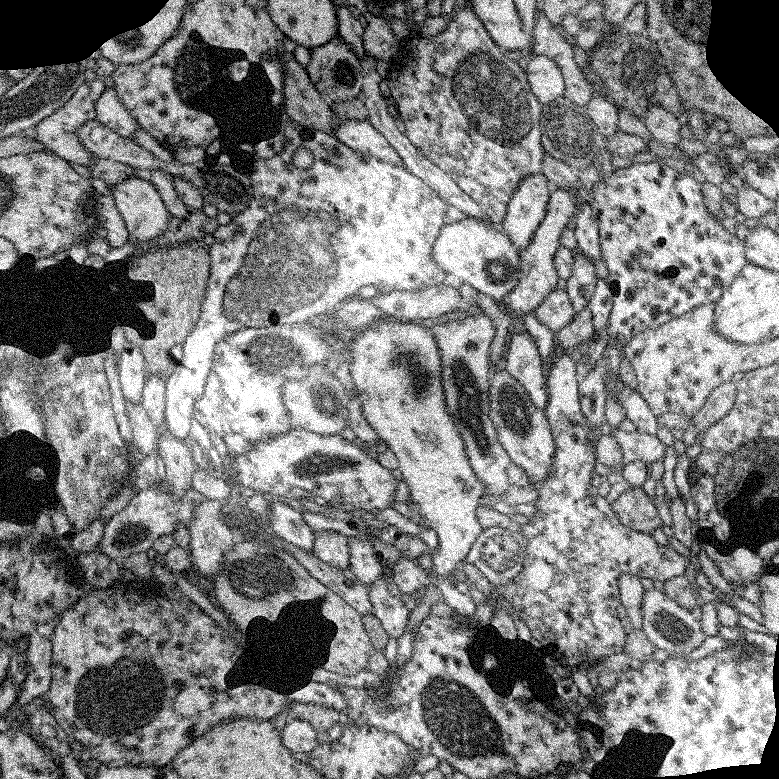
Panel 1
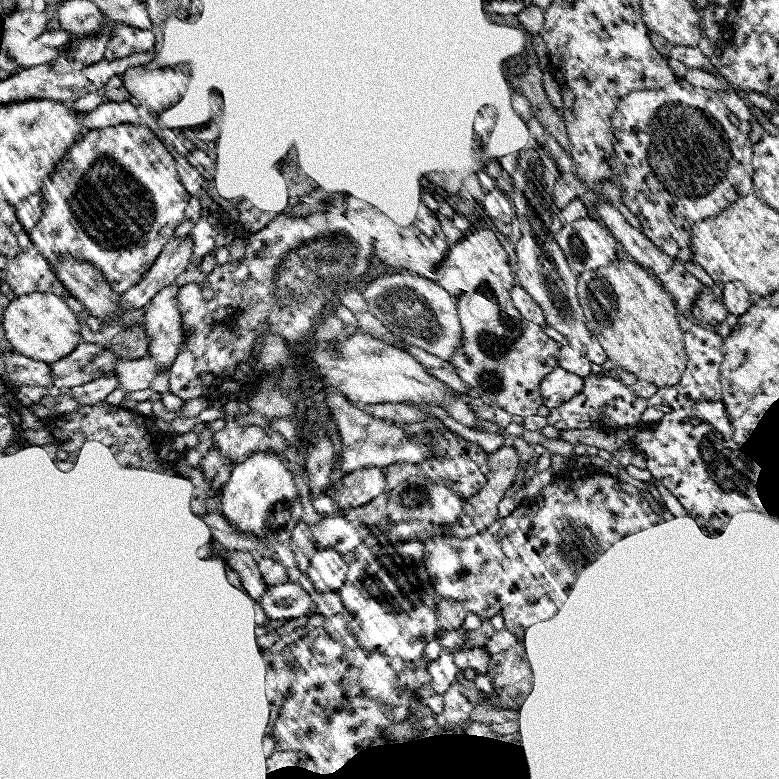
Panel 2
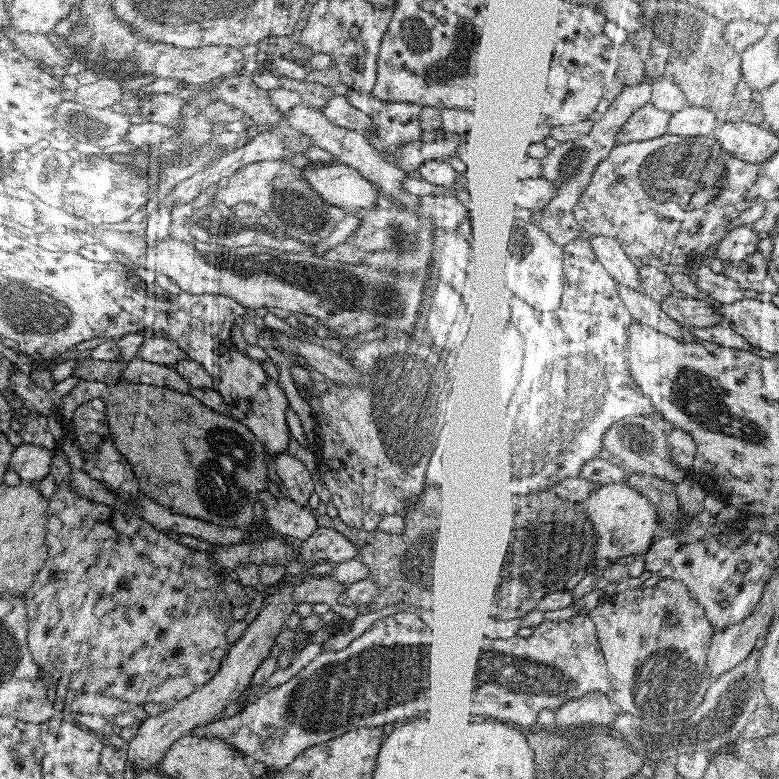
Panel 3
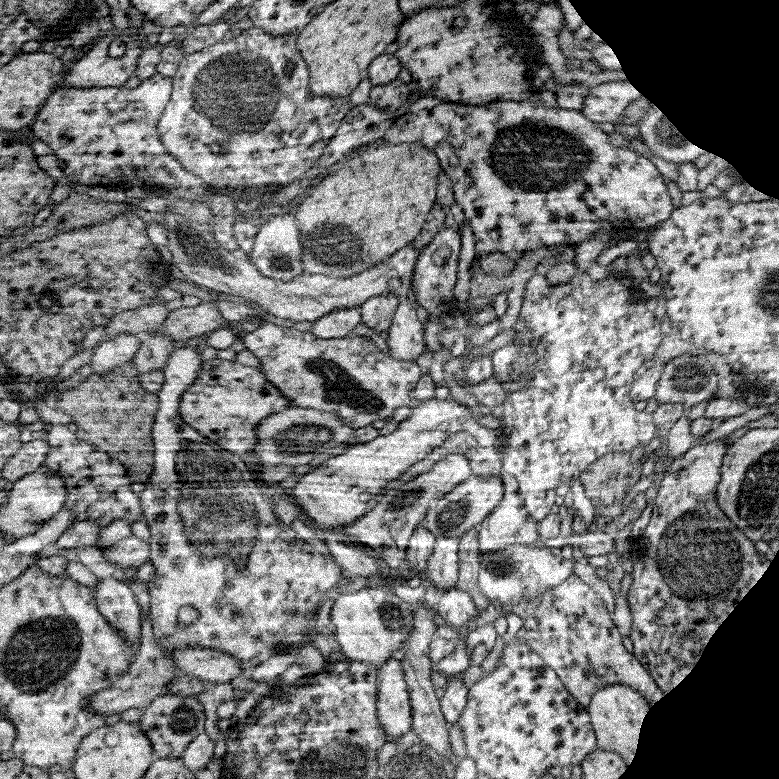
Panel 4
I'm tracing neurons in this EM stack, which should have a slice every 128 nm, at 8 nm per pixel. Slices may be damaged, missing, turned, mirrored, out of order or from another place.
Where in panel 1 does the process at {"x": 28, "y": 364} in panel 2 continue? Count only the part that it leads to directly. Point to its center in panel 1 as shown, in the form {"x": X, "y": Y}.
{"x": 349, "y": 30}

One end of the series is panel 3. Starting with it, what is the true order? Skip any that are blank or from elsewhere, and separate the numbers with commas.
3, 1, 4, 2

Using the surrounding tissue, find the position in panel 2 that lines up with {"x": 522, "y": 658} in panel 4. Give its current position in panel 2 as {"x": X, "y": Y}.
{"x": 299, "y": 657}

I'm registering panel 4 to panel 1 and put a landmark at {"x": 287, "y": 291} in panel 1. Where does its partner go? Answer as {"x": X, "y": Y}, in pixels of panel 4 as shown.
{"x": 233, "y": 493}

